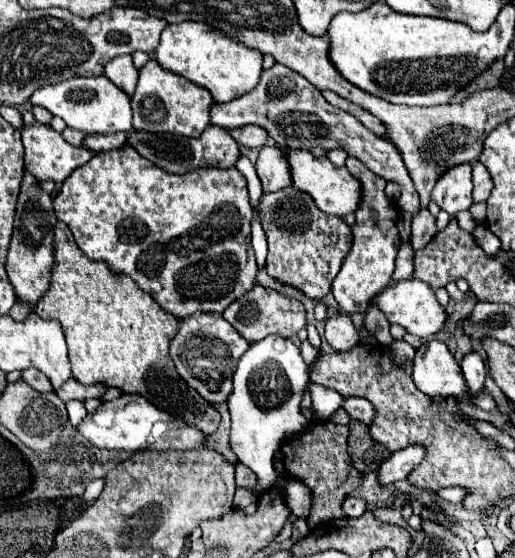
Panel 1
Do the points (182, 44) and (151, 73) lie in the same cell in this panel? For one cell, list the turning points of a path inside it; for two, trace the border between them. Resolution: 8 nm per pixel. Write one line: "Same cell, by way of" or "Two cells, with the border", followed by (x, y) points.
Two cells, with the border (152, 58), (155, 58), (156, 62), (163, 69), (178, 74), (178, 76), (183, 76), (187, 81), (209, 90), (215, 103)

